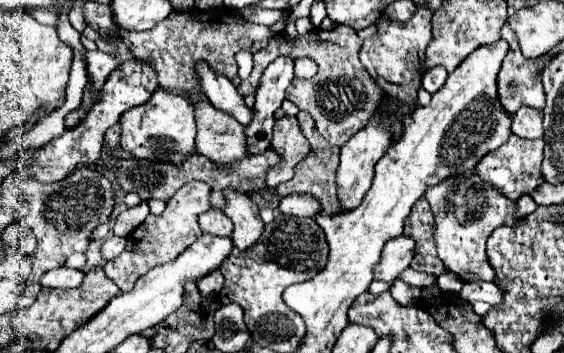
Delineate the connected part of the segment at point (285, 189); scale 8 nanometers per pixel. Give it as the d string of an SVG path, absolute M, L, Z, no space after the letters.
M299 112L297 120L301 122L301 130L305 130L305 136L311 142L311 152L307 154L305 160L301 160L295 166L295 176L289 182L279 184L273 192L279 194L279 196L307 192L307 194L311 194L313 198L317 198L321 202L325 214L337 214L337 210L341 210L341 202L337 198L337 182L335 182L337 180L337 168L339 168L339 146L331 146L329 142L325 142L325 138L321 138L313 118L307 112Z

